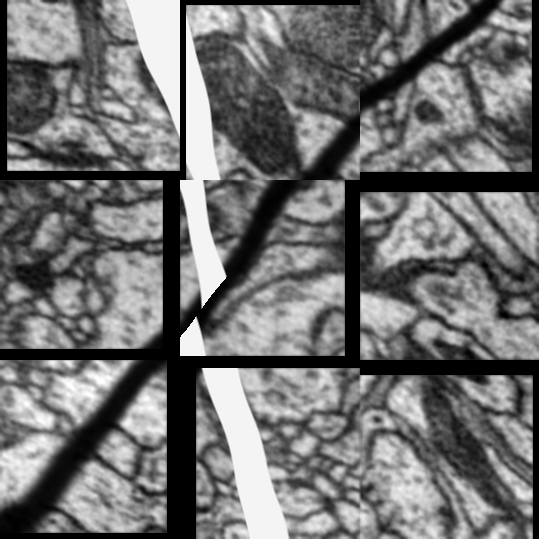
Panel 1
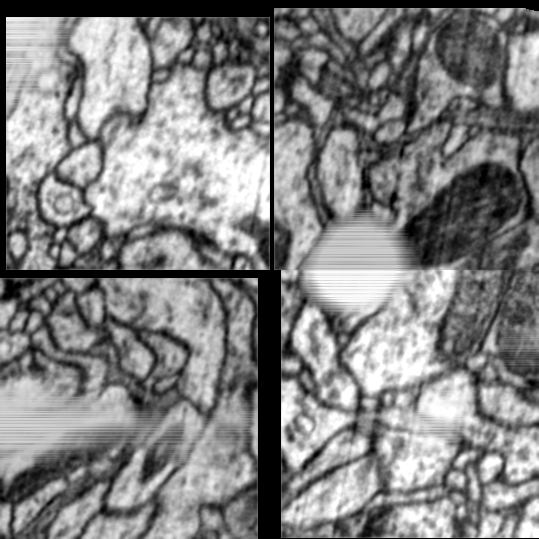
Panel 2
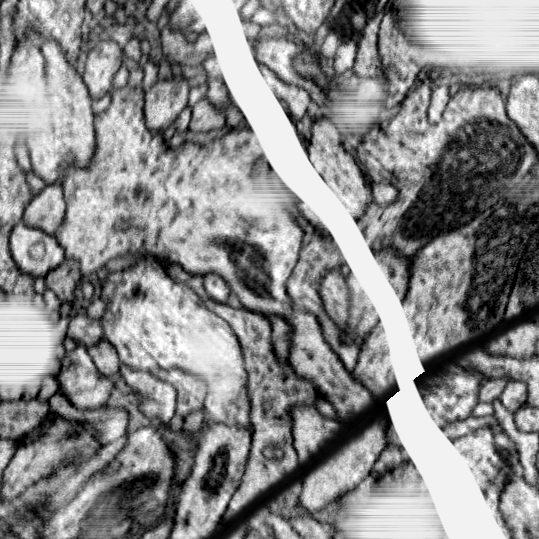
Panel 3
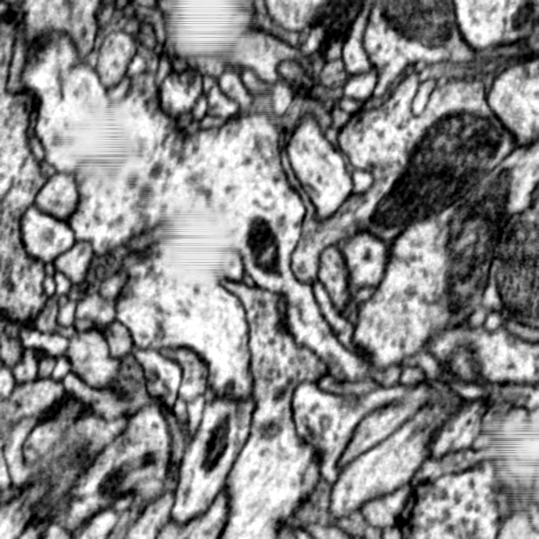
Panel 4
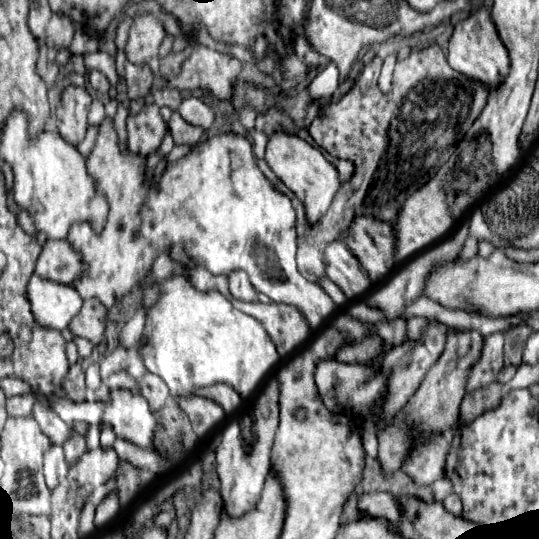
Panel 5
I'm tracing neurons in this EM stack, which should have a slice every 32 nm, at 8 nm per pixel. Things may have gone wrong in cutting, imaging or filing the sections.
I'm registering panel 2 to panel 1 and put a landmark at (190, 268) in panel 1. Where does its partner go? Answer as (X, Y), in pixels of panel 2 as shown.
(299, 205)

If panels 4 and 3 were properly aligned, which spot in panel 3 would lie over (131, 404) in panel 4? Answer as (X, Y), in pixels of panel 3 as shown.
(122, 428)

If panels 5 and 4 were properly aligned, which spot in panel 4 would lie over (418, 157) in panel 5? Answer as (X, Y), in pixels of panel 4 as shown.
(434, 185)

